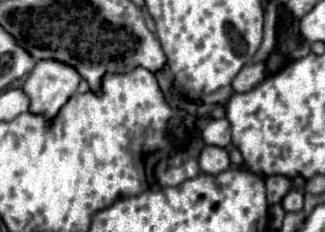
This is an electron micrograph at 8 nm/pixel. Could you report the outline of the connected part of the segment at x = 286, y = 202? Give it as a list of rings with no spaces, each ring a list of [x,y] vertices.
[[[291,189],[281,201],[285,211],[301,211],[303,209],[303,193],[299,189]]]

